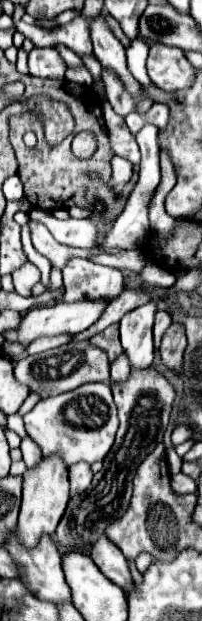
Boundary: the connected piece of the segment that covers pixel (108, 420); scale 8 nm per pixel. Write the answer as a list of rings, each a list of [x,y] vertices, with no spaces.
[[[84,383],[72,391],[40,399],[32,411],[24,415],[28,435],[40,445],[42,455],[60,453],[66,465],[78,461],[102,461],[112,449],[118,431],[118,411],[108,383]]]

